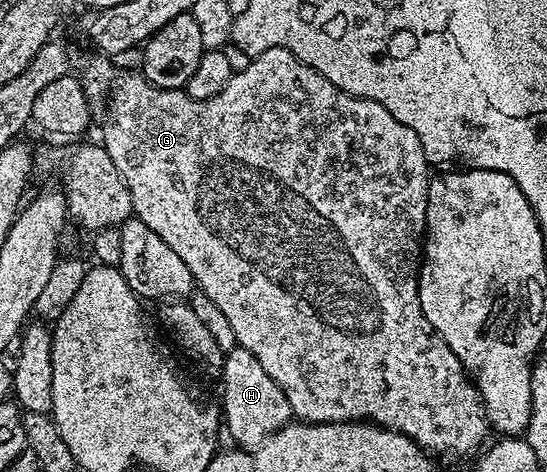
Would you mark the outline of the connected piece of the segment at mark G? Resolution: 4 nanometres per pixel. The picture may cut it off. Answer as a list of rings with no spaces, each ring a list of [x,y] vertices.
[[[269,48],[269,52],[254,55],[249,68],[245,68],[244,71],[239,73],[232,73],[229,84],[225,84],[225,88],[221,92],[217,92],[217,96],[205,100],[197,100],[193,96],[189,96],[186,89],[166,90],[165,88],[157,88],[139,72],[119,74],[118,68],[111,63],[114,61],[110,57],[95,57],[99,58],[88,60],[87,67],[84,68],[83,74],[81,73],[81,81],[84,90],[87,91],[87,97],[92,100],[98,100],[98,98],[105,97],[106,94],[111,94],[107,98],[107,122],[111,126],[104,128],[101,144],[109,152],[109,160],[113,160],[113,164],[117,164],[117,172],[121,172],[121,176],[129,188],[134,217],[140,218],[145,224],[149,224],[149,228],[153,228],[153,232],[157,232],[157,236],[161,236],[161,240],[165,240],[165,244],[169,244],[169,248],[173,248],[173,252],[177,252],[177,256],[181,256],[181,260],[185,260],[194,285],[211,302],[217,304],[221,308],[221,312],[228,317],[229,328],[233,328],[236,343],[245,347],[249,352],[253,352],[253,356],[257,356],[257,360],[261,360],[261,368],[265,368],[265,372],[269,372],[269,376],[273,376],[273,380],[277,380],[279,387],[286,392],[292,415],[303,424],[370,420],[374,425],[399,431],[400,434],[411,438],[418,446],[423,447],[424,450],[435,456],[438,456],[438,454],[467,454],[470,450],[475,449],[478,451],[484,445],[483,437],[489,434],[489,423],[487,413],[483,407],[483,398],[479,395],[479,389],[477,389],[475,383],[465,373],[461,360],[457,360],[457,356],[453,356],[453,348],[449,348],[449,344],[445,344],[443,337],[433,328],[433,324],[429,324],[429,320],[425,320],[425,316],[421,312],[419,267],[421,265],[421,255],[425,250],[427,183],[429,181],[427,169],[429,169],[429,163],[423,151],[421,140],[417,140],[417,132],[413,132],[413,128],[403,126],[393,116],[389,116],[389,112],[385,112],[385,108],[381,108],[381,104],[377,104],[368,98],[358,98],[344,90],[338,90],[333,84],[329,84],[329,80],[325,80],[325,76],[321,76],[321,72],[309,68],[304,62],[297,60],[297,56],[293,56],[293,52],[289,52],[285,48]]]

